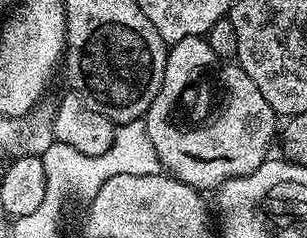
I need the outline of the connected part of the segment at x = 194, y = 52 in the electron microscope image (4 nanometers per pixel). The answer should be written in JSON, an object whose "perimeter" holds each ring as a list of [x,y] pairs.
{"perimeter":[[[183,38],[168,49],[168,54],[161,89],[143,117],[147,134],[151,134],[151,142],[155,146],[155,154],[159,154],[161,159],[162,169],[198,190],[216,190],[226,180],[251,174],[251,170],[259,167],[270,155],[269,143],[275,140],[279,128],[278,114],[259,94],[259,87],[240,65],[215,54],[205,38]]]}

